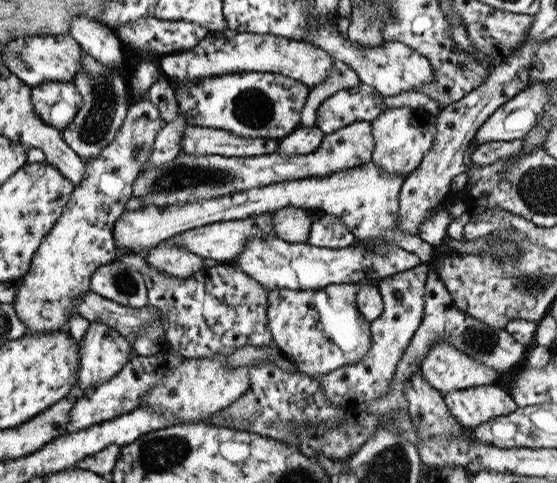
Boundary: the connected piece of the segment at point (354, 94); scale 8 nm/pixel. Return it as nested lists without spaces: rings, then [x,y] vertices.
[[[363,82],[341,89],[318,108],[314,126],[326,135],[355,121],[375,120],[387,107],[383,98],[384,94]]]

